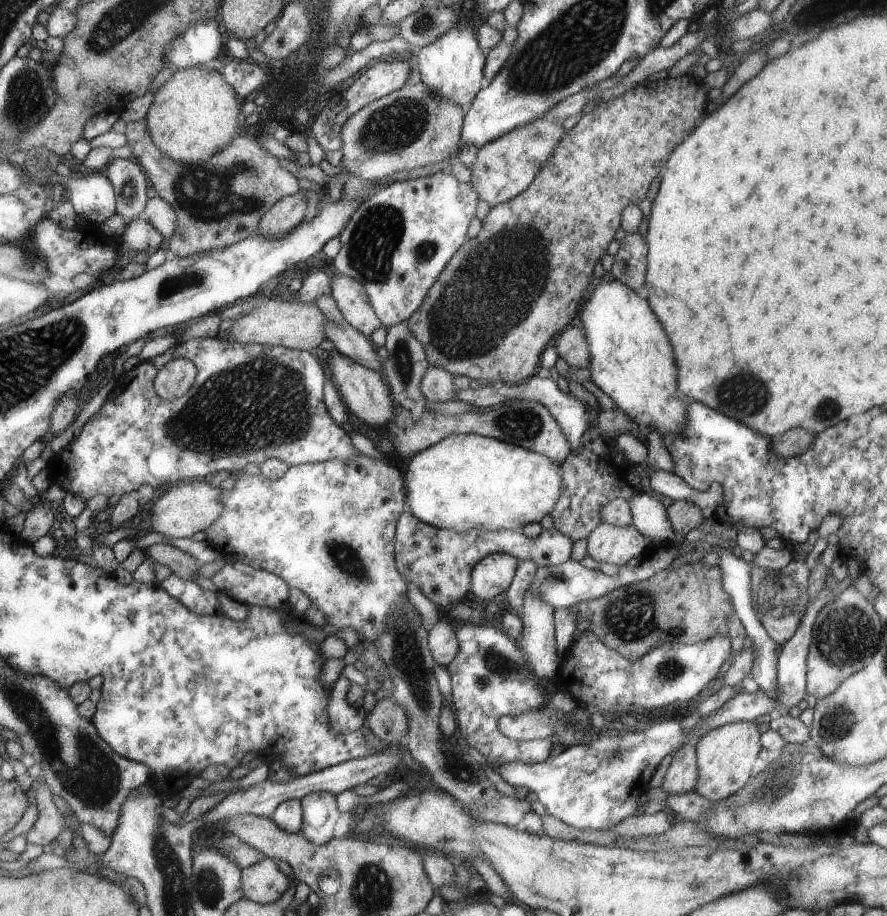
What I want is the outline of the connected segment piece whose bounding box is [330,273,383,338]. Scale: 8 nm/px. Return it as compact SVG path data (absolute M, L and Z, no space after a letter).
M336 274L331 278L331 294L346 323L370 338L374 330L383 326L380 316L369 300L367 289L352 277Z

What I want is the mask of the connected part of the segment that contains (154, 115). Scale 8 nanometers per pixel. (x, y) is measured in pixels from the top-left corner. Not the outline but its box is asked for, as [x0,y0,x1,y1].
[146,66,242,164]

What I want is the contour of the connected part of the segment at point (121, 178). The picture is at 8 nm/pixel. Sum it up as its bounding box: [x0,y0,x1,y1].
[106,159,150,222]

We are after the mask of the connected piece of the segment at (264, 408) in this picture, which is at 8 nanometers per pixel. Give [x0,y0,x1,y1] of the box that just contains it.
[45,337,359,501]

